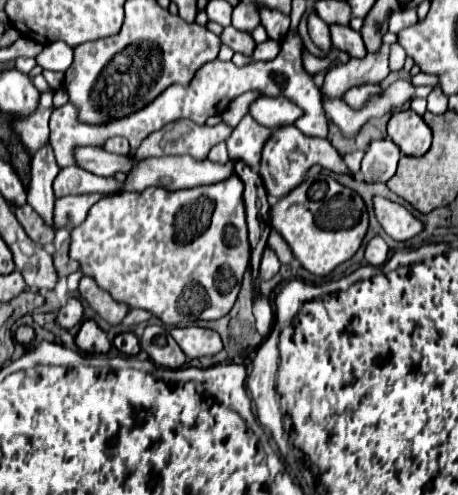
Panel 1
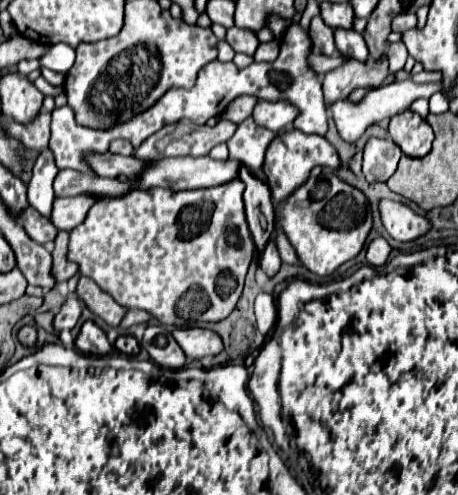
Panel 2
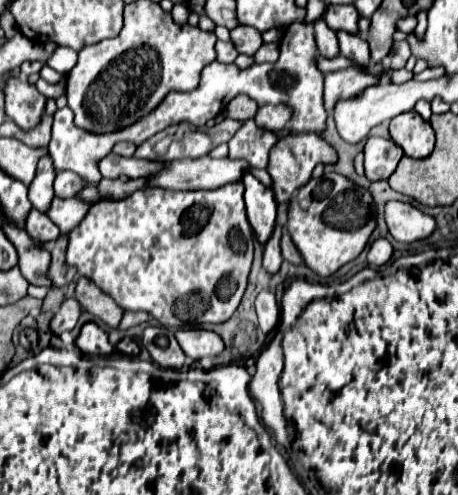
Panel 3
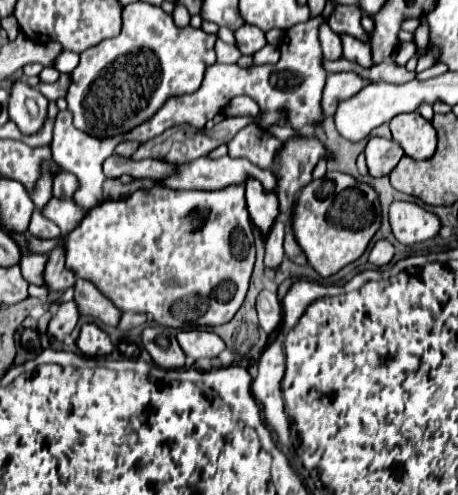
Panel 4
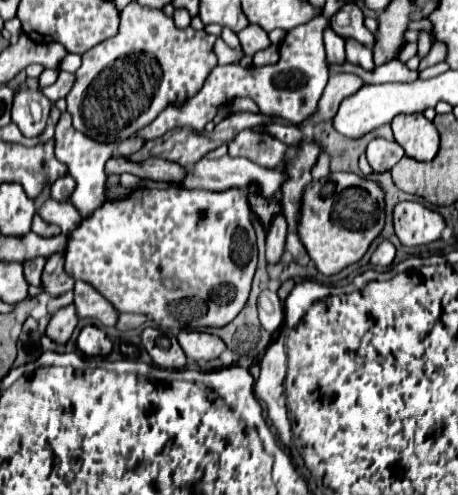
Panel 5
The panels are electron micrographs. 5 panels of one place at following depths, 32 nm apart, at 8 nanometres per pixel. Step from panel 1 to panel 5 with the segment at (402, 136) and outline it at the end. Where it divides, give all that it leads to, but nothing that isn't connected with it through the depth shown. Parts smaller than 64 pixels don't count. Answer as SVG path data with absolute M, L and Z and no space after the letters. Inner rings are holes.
M400 114L392 120L396 142L406 150L406 156L428 162L440 148L440 134L424 114Z

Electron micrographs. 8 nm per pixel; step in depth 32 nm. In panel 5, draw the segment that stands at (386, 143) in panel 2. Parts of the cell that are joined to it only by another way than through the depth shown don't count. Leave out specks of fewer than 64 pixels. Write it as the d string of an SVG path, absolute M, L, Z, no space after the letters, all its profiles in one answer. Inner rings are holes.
M378 138L368 144L366 156L368 156L368 162L374 168L374 172L386 172L404 156L404 148L396 142Z

